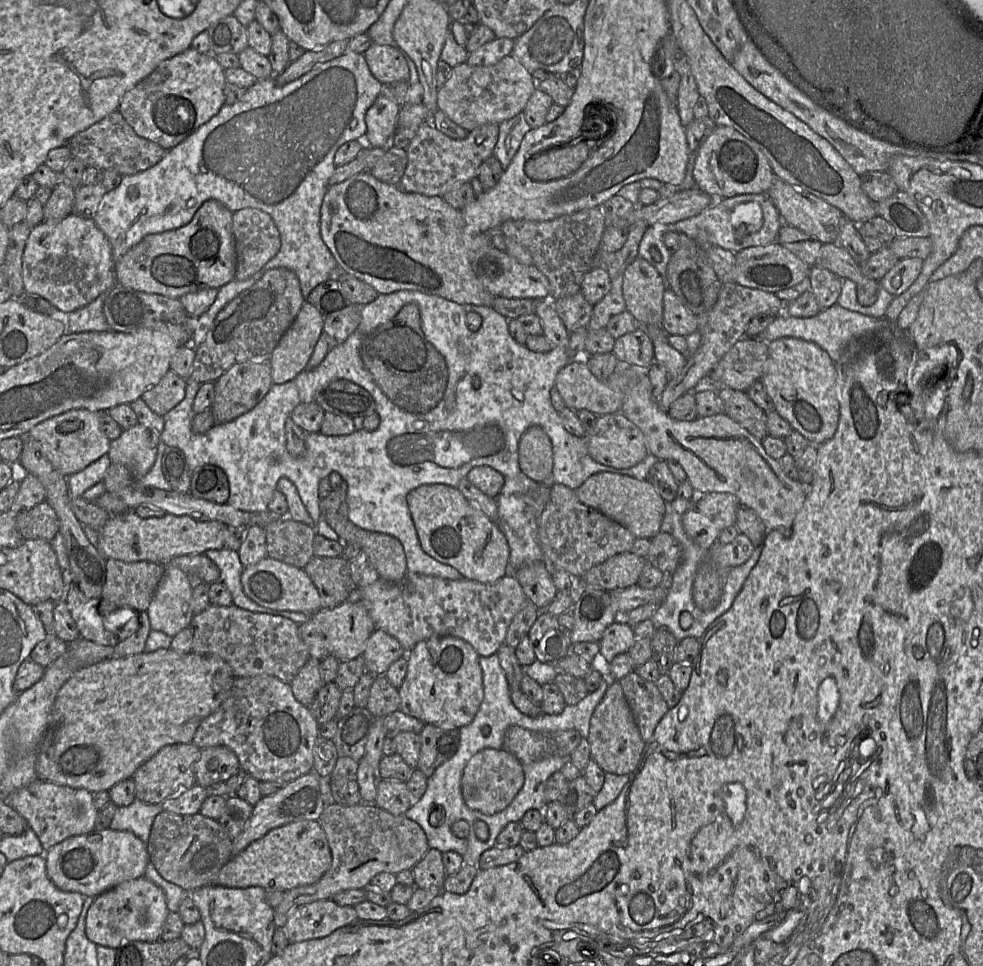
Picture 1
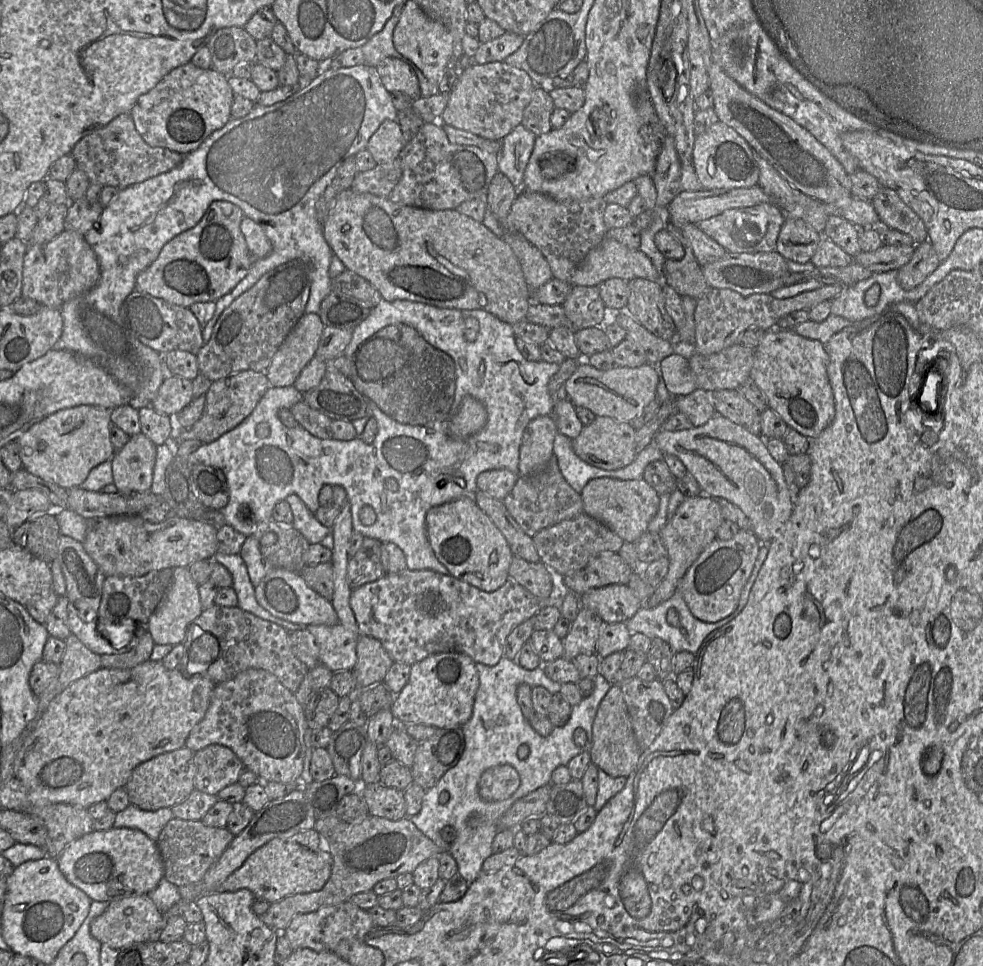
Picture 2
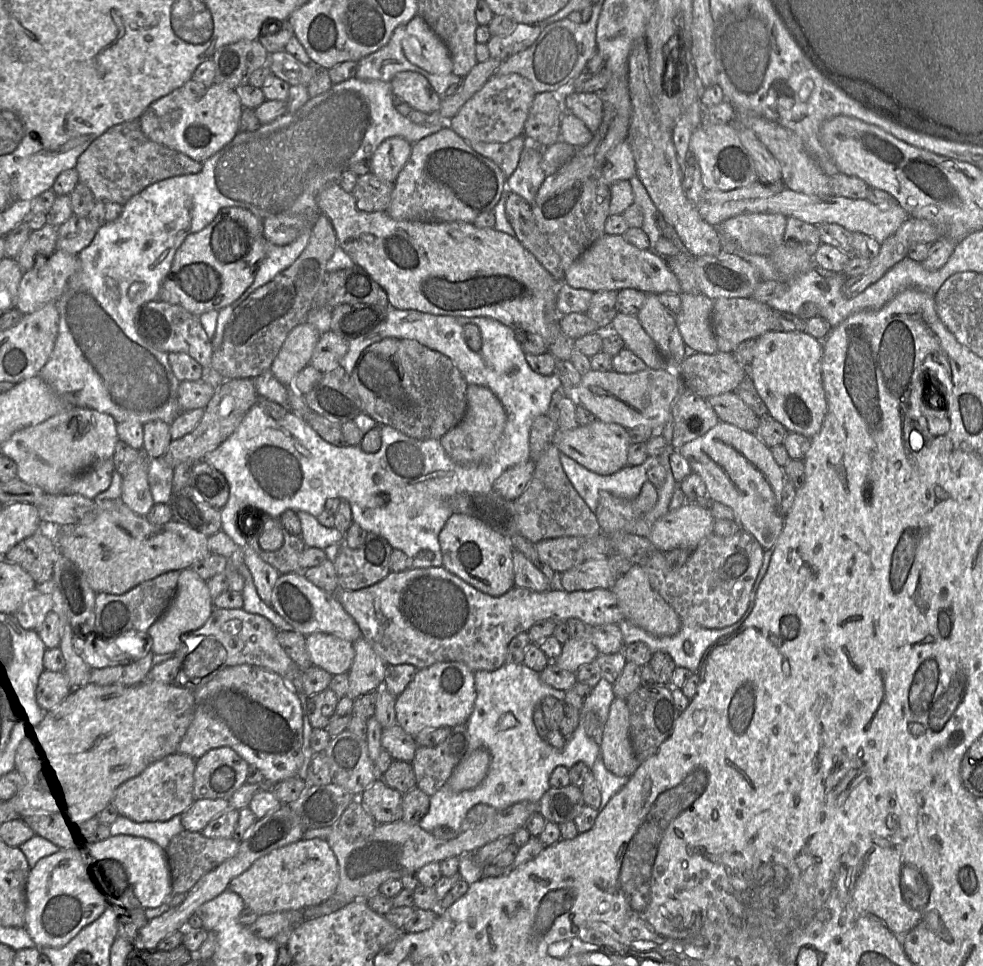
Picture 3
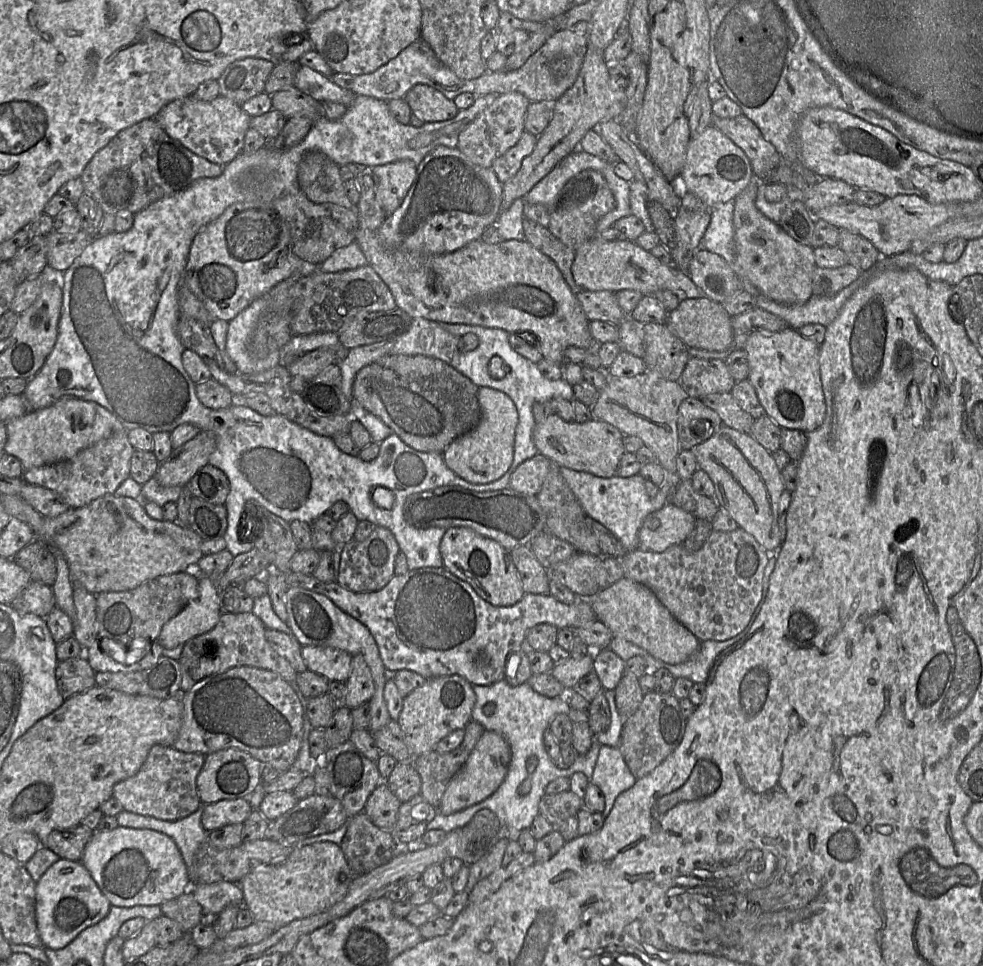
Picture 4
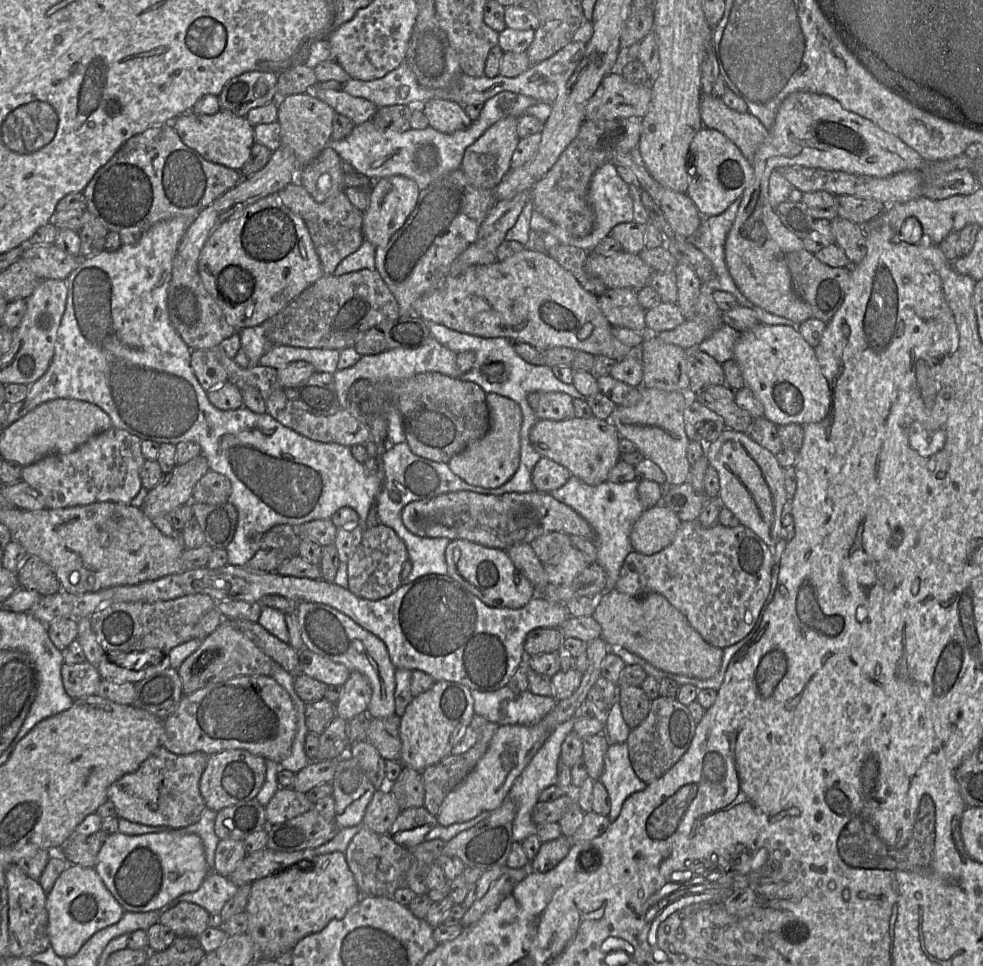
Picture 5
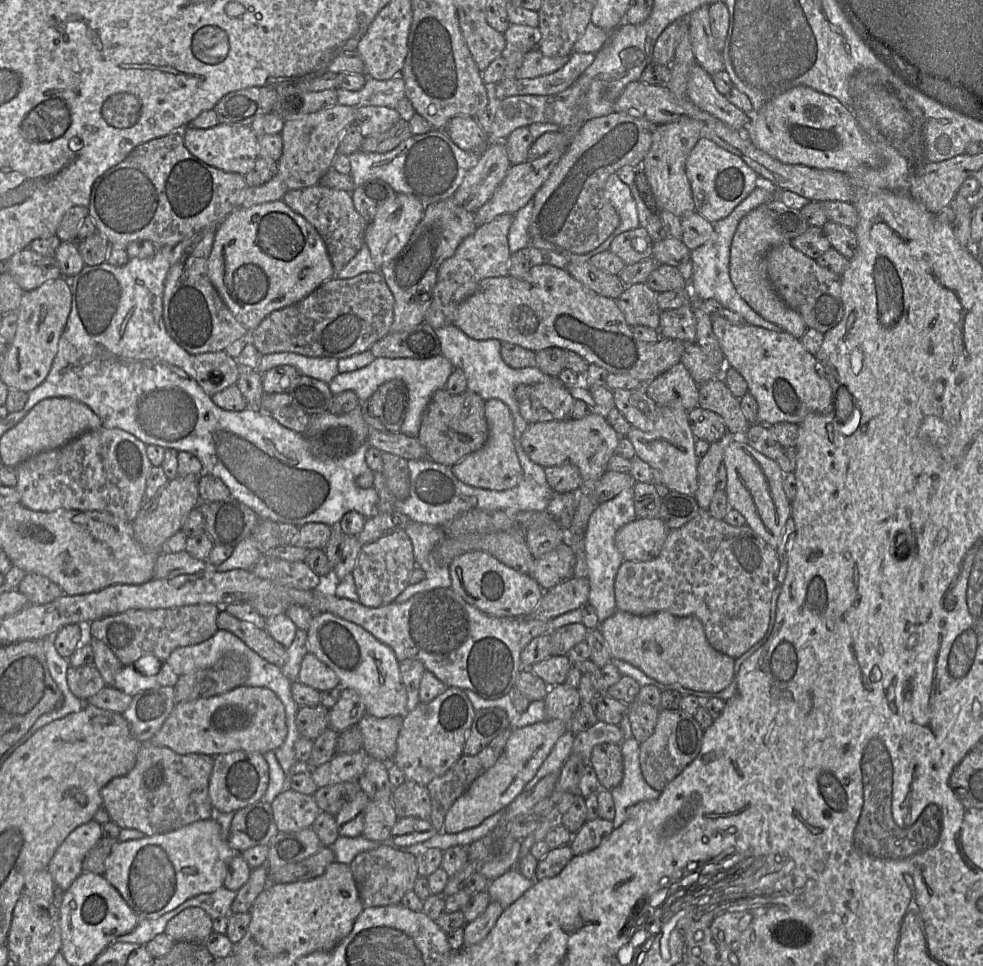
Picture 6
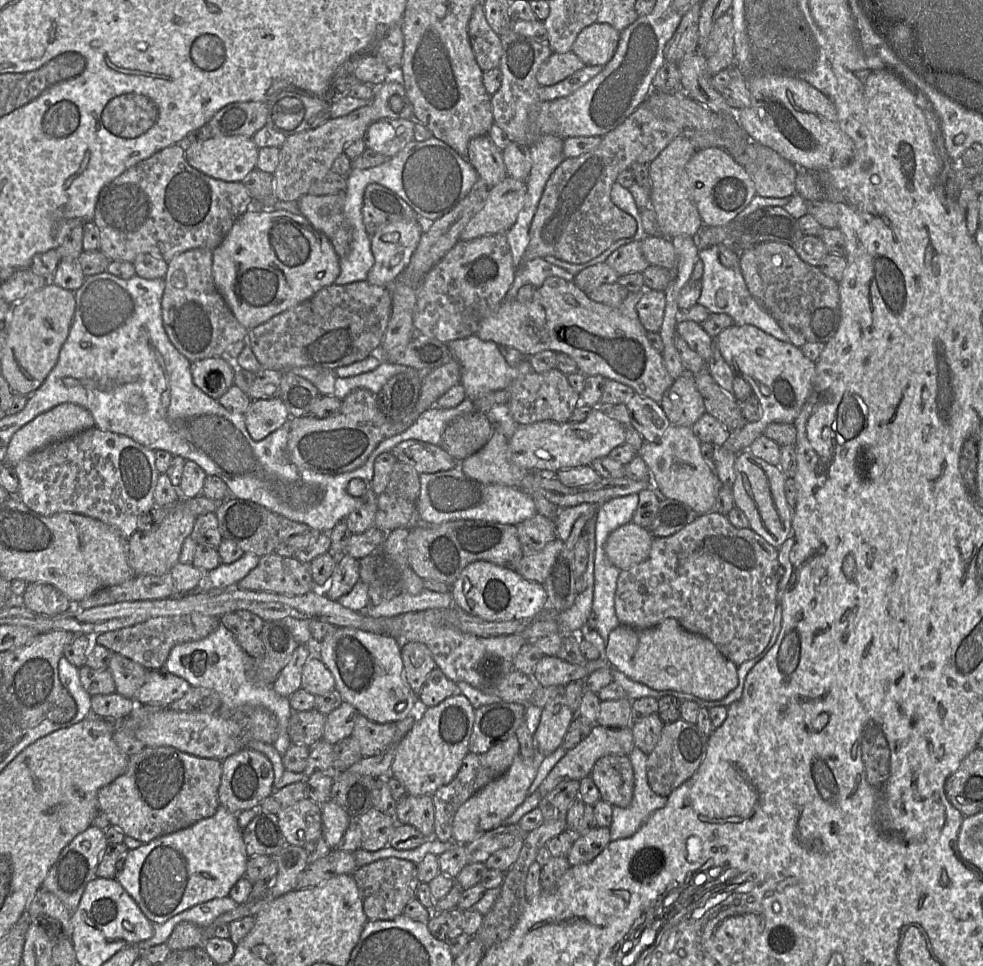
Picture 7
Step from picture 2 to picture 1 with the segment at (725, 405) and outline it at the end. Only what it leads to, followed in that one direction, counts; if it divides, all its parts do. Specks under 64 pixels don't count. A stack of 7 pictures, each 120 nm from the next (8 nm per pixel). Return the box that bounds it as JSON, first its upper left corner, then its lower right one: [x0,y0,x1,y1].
[718,388,768,440]

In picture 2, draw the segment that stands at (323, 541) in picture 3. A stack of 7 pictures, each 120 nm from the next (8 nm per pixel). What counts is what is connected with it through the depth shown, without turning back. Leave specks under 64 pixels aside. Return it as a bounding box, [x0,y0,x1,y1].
[286,494,332,544]

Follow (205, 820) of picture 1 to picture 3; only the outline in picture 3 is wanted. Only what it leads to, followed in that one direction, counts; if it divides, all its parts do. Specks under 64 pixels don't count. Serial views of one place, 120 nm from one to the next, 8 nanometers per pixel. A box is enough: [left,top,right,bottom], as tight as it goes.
[166,829,240,894]

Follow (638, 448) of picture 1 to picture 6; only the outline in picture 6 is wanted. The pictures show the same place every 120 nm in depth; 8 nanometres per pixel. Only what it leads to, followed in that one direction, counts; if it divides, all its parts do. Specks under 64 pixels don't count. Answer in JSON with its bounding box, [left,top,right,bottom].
[521,411,620,551]

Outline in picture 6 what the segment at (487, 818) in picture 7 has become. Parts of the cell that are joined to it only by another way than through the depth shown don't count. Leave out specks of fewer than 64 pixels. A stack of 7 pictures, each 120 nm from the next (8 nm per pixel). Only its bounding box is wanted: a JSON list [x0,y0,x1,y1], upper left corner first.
[444,719,569,834]

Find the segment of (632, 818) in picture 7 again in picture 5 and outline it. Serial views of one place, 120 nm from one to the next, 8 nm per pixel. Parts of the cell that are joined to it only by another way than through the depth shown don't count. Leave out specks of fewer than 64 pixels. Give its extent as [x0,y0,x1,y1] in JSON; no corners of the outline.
[599,743,647,823]

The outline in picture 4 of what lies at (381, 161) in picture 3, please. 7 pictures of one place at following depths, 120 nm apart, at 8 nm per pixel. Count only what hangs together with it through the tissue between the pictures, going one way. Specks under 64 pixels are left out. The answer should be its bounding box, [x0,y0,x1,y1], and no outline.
[369,160,416,216]

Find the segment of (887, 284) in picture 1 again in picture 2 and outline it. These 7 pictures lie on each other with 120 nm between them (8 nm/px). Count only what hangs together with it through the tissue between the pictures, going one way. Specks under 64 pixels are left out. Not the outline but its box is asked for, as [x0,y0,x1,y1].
[898,240,940,290]

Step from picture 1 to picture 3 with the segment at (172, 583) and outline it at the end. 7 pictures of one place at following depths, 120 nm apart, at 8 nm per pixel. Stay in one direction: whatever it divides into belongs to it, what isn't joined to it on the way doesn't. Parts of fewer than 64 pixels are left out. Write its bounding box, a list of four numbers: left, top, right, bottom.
[148,568,214,653]

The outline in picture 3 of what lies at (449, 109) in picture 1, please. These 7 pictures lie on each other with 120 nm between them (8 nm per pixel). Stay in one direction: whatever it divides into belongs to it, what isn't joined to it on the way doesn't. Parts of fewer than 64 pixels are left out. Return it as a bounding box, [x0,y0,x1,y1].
[450,74,535,143]

